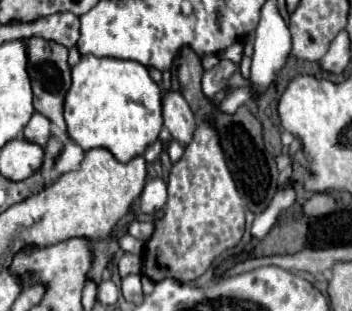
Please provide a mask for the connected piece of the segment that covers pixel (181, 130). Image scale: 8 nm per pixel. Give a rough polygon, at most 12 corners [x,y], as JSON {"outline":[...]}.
{"outline":[[181,93],[163,95],[163,123],[175,141],[189,145],[195,115]]}

